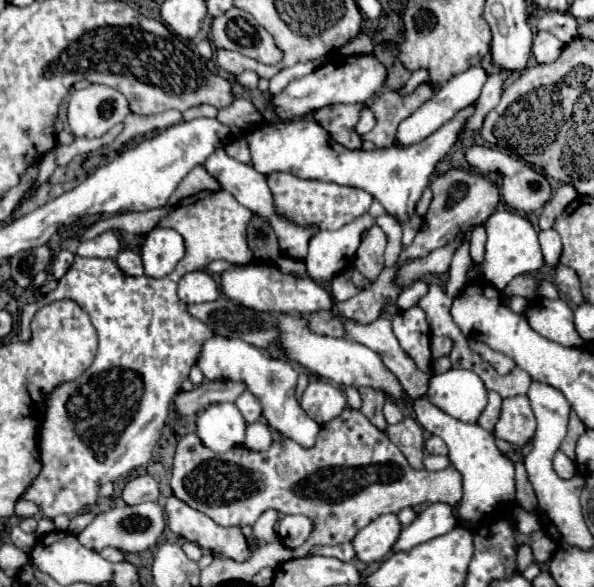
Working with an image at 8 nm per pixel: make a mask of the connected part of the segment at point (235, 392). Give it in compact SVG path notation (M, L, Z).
M204 382L190 392L178 392L176 396L176 414L178 416L194 416L204 410L208 404L216 402L234 402L244 392L244 384L240 382Z

